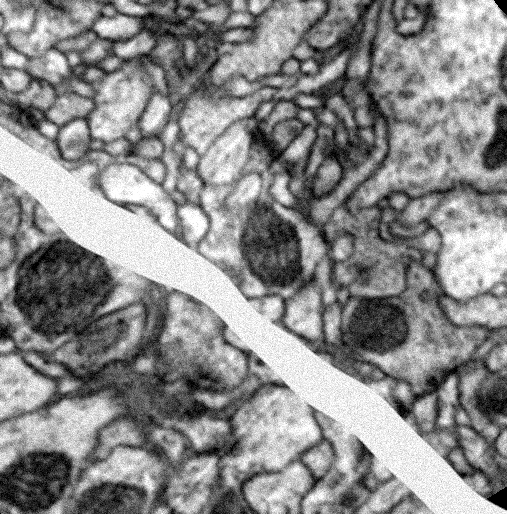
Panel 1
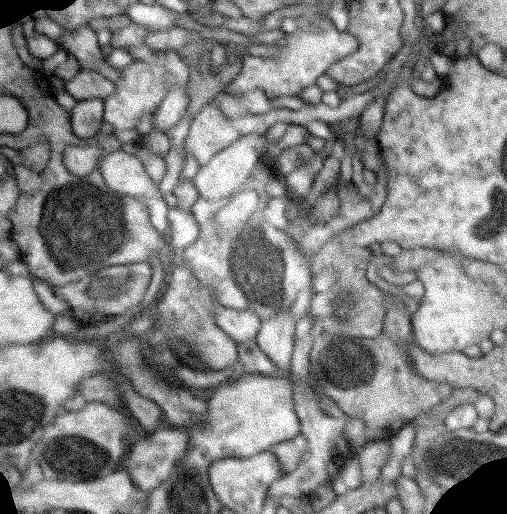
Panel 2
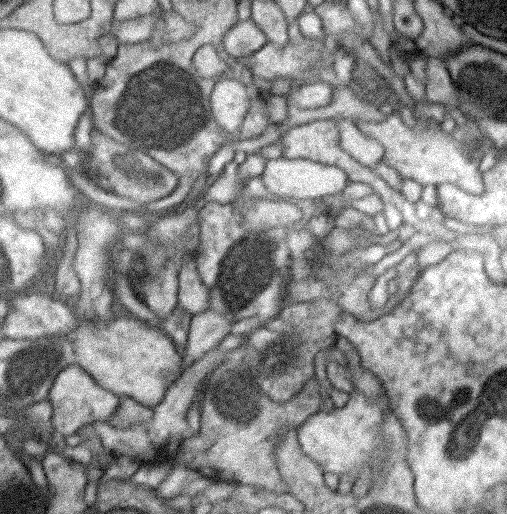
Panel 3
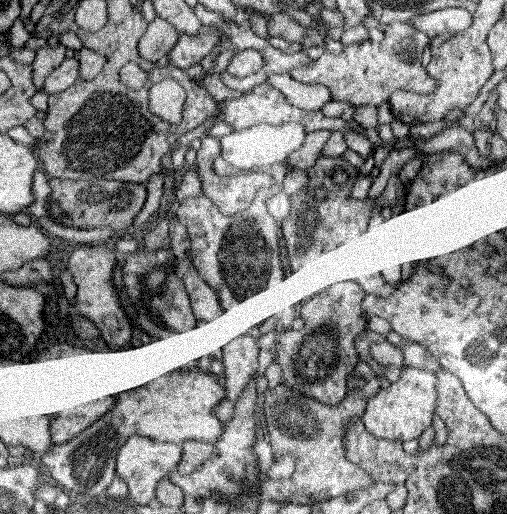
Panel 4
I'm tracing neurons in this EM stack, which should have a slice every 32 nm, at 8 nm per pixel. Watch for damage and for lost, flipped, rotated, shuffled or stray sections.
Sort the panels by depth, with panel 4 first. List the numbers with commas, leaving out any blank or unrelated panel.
4, 3, 2, 1

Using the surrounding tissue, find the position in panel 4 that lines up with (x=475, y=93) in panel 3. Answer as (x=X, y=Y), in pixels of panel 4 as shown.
(x=391, y=0)

